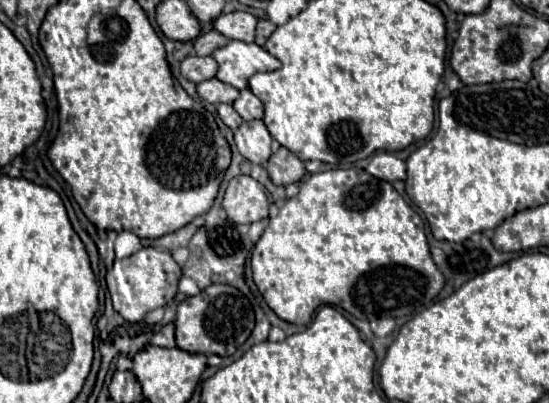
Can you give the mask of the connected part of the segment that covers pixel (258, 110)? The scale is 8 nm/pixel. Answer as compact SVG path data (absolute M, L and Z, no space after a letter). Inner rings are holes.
M250 89L240 91L240 97L234 101L234 109L244 121L254 121L264 117L264 103Z

